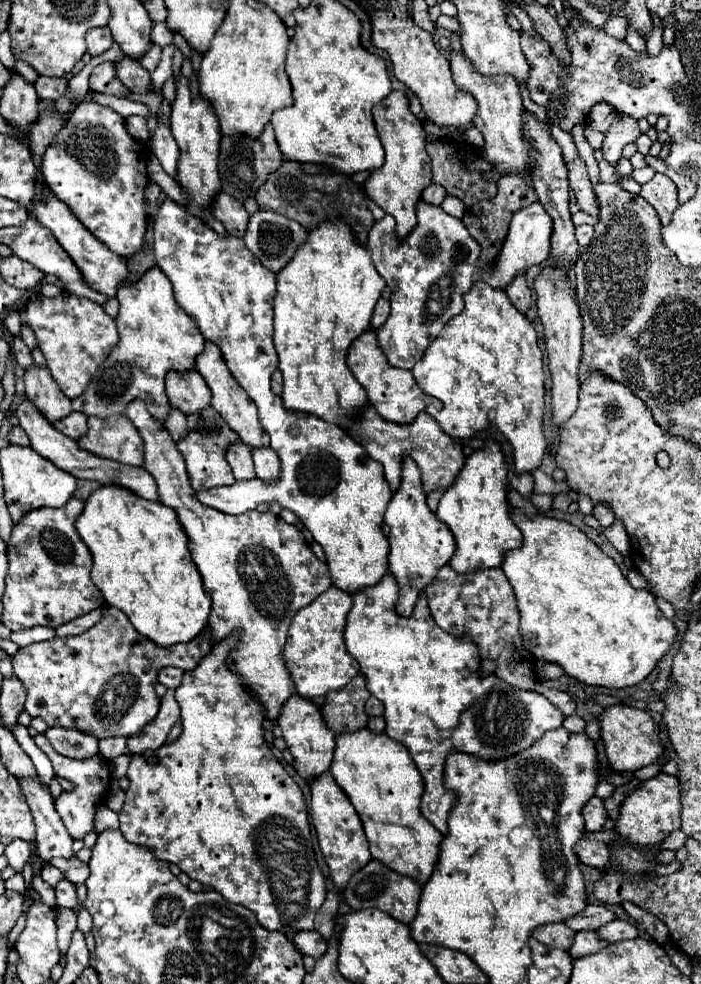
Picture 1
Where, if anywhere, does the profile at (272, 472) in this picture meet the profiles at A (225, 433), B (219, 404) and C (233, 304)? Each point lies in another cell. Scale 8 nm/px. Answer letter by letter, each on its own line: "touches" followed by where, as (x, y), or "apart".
A: apart
B: touches (260, 447)
C: touches (279, 465)

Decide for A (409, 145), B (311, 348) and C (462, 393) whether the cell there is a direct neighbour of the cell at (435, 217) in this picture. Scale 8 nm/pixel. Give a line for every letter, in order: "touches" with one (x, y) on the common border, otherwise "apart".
A: touches (414, 227)
B: touches (374, 265)
C: touches (444, 327)

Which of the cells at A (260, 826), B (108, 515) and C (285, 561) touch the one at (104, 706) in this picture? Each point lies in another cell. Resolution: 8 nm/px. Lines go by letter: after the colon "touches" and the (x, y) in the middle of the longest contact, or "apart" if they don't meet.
A: touches (199, 660)
B: touches (146, 637)
C: touches (209, 637)

